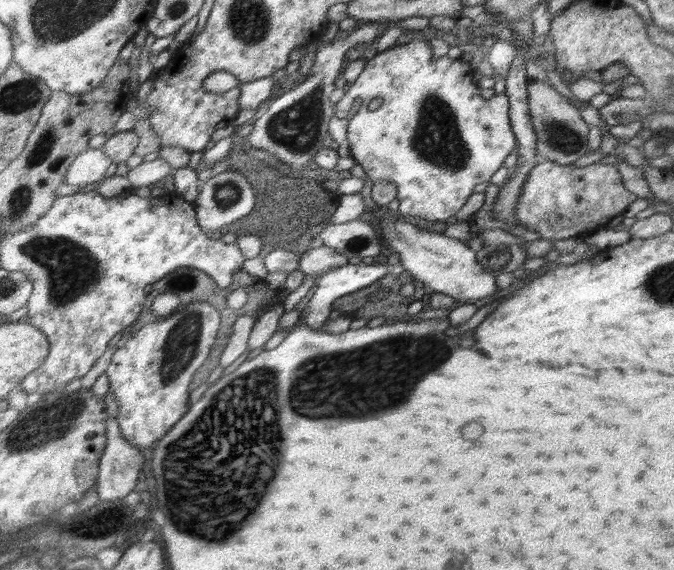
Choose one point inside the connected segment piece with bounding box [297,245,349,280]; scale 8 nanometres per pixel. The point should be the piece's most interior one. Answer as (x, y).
(317, 262)

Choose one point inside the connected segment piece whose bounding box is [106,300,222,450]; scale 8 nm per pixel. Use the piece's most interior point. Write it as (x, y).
(150, 375)

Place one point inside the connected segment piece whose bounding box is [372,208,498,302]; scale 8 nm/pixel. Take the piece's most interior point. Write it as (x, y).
(445, 265)

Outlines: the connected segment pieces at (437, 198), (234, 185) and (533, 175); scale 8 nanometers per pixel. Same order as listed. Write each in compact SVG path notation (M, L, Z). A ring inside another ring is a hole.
M413 40L403 45L395 45L385 51L376 53L376 55L367 61L366 67L358 76L356 81L351 84L348 91L334 106L335 116L340 119L347 119L347 140L350 144L351 157L355 164L360 164L365 172L365 178L371 180L372 185L377 180L393 182L397 188L397 198L399 202L398 214L418 217L427 221L446 221L455 216L458 210L464 206L469 196L472 196L472 190L476 184L490 181L491 176L503 166L504 159L510 156L510 153L516 148L516 137L512 130L509 119L509 98L506 93L495 94L489 100L480 95L481 89L474 84L475 69L470 67L470 63L461 59L450 59L447 55L440 58L434 58L432 47L426 41ZM374 98L382 98L382 104L376 110L369 110L368 104Z
M231 169L221 172L205 182L204 187L192 202L198 227L206 232L220 231L222 226L226 227L246 214L250 214L256 204L254 200L256 200L254 189L248 184L246 176L242 176L242 173L238 171L231 171Z
M542 161L528 173L517 200L516 219L522 228L538 233L540 239L556 242L604 228L611 219L626 213L637 198L637 194L626 190L614 165L599 162L580 167Z

